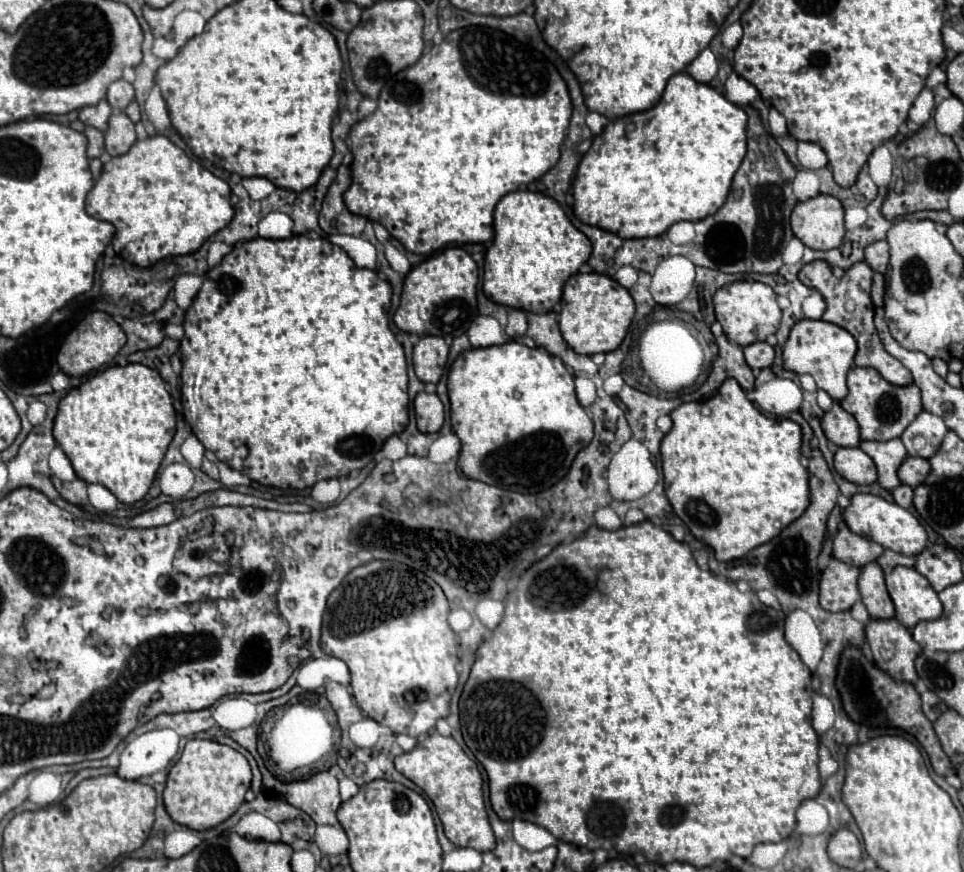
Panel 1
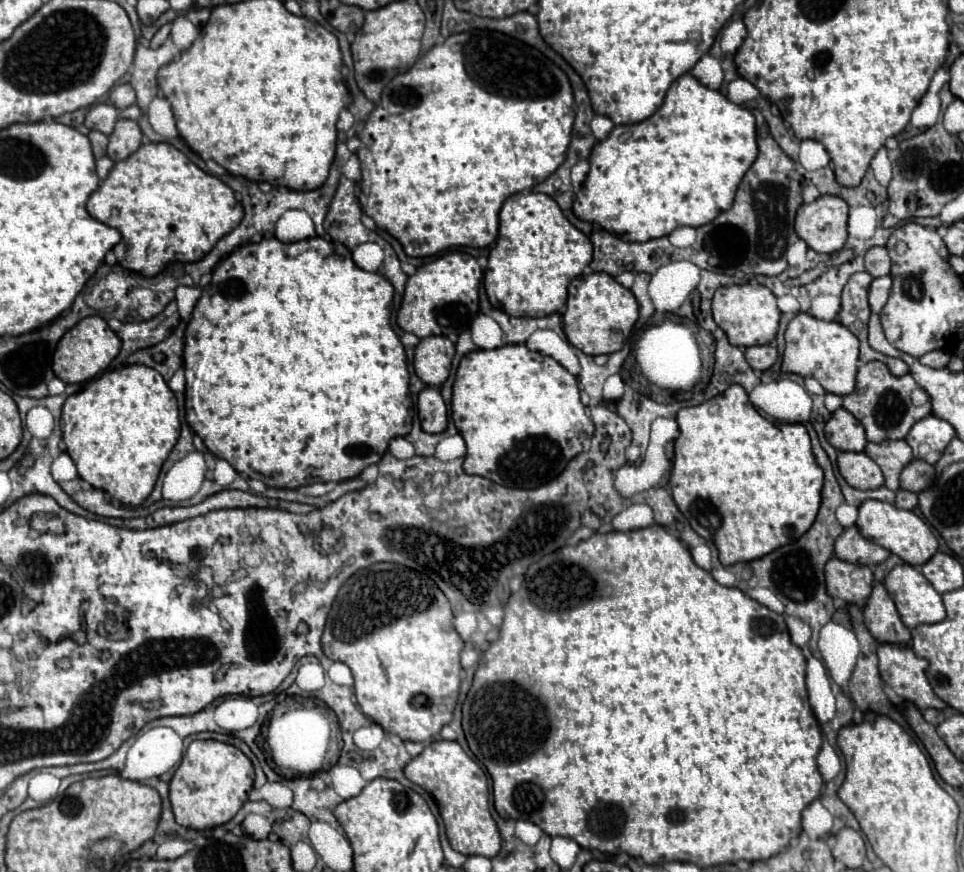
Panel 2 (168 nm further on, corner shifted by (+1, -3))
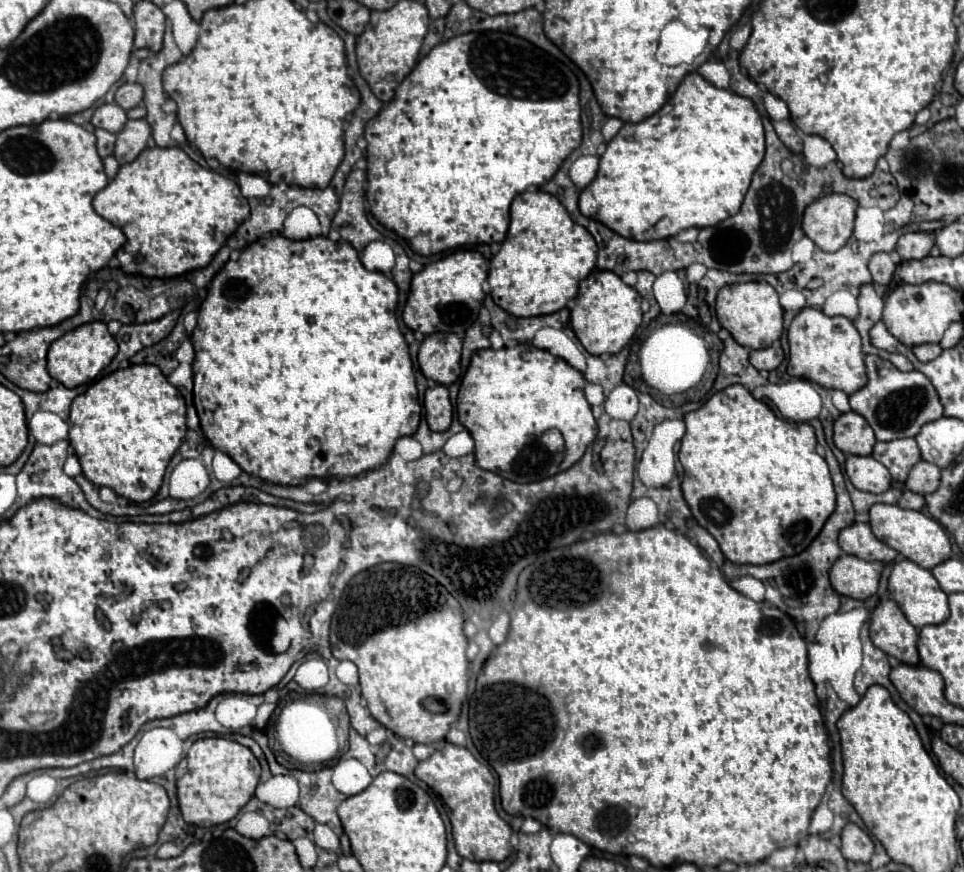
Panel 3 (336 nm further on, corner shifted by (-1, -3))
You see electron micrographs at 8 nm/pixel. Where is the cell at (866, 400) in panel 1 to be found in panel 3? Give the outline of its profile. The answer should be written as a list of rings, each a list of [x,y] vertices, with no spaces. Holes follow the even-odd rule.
[[[866,356],[868,384],[850,394],[850,408],[866,418],[876,434],[876,440],[896,440],[916,436],[926,422],[942,418],[942,404],[932,382],[918,370],[900,372],[892,362],[880,356]]]

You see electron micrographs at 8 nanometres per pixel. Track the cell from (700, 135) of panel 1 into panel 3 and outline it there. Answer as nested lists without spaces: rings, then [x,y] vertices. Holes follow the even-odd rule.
[[[692,72],[680,82],[678,90],[658,114],[638,124],[624,124],[606,144],[600,156],[598,174],[580,192],[578,208],[586,218],[598,220],[630,240],[672,238],[686,228],[716,226],[724,218],[736,214],[762,158],[764,128],[754,104],[732,90],[712,86],[698,72]]]

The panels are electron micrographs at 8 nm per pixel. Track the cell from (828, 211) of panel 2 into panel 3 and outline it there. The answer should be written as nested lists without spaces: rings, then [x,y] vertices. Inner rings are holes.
[[[826,194],[806,208],[802,230],[820,250],[840,250],[852,236],[856,208],[858,202],[846,194]]]

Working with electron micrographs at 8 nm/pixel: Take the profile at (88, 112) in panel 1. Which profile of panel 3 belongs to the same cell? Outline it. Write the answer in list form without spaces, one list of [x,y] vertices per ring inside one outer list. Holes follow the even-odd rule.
[[[102,104],[100,108],[96,108],[90,122],[94,128],[104,128],[112,134],[118,134],[126,120],[126,110],[122,110],[118,104]]]

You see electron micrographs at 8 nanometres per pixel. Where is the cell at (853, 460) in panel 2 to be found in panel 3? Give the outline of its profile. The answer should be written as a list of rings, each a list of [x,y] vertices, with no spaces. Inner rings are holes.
[[[848,456],[844,468],[850,482],[862,492],[880,494],[892,486],[890,472],[872,456]]]

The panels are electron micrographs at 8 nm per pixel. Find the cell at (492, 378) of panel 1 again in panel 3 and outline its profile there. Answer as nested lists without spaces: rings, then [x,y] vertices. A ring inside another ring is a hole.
[[[532,344],[478,350],[472,354],[462,380],[456,410],[458,420],[474,438],[476,466],[496,474],[500,470],[506,480],[536,482],[556,476],[564,470],[564,460],[578,460],[564,456],[564,446],[574,442],[566,440],[566,436],[578,440],[576,428],[590,428],[590,440],[596,438],[598,428],[590,404],[584,398],[586,380],[582,372],[574,370],[562,358],[554,358],[546,350]]]

